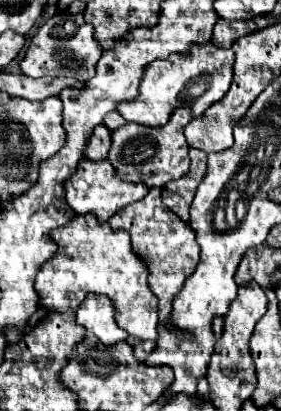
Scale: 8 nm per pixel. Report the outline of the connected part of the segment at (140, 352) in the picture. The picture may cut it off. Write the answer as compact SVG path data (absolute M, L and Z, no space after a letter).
M135 341L133 343L133 355L139 357L139 361L143 361L151 349L155 349L155 343L147 343L147 341Z

